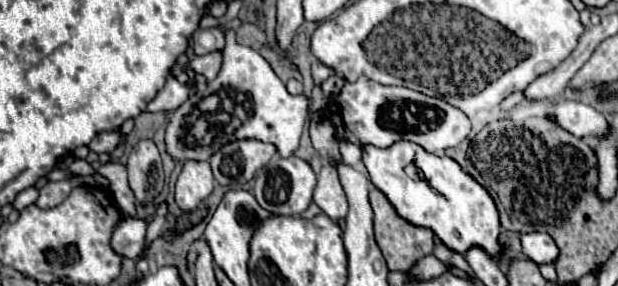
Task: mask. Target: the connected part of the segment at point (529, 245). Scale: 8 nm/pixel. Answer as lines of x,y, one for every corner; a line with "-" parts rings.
540,232
522,234
522,252
536,264
554,264
560,256
560,250
552,236

